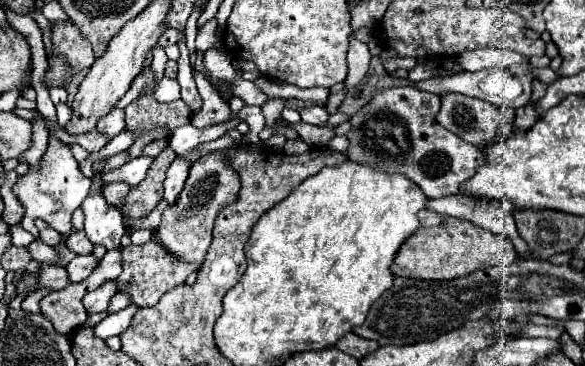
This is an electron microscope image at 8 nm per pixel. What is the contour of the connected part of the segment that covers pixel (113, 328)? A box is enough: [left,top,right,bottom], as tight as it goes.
[94,306,138,340]

